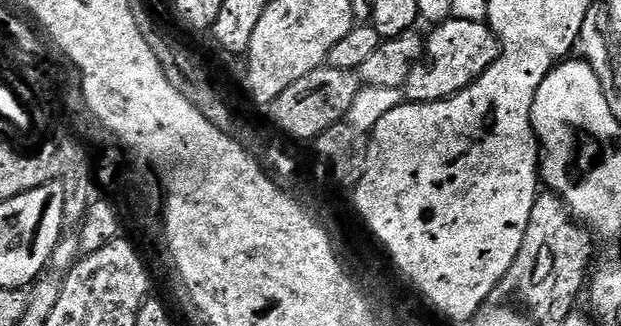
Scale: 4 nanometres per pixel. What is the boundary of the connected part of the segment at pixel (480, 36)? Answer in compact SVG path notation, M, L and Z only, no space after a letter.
M449 17L437 23L426 35L426 53L410 77L406 77L402 88L405 100L410 103L437 103L464 91L500 56L500 39L487 22L460 20Z

